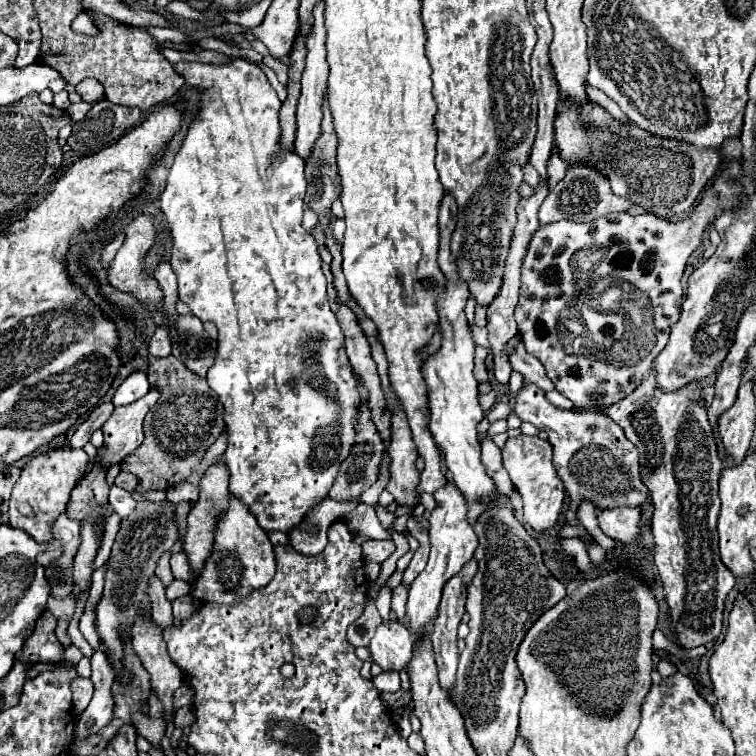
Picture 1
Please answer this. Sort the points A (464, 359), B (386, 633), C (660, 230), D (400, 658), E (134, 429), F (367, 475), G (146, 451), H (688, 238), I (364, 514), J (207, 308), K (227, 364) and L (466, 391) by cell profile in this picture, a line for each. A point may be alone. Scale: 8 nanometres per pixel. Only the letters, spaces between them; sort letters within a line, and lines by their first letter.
A L
B D
C H
E
F
G
I
J K

